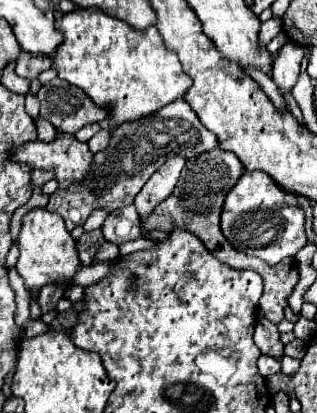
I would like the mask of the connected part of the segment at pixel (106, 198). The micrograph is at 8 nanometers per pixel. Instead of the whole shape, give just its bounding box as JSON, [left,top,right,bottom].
[48,99,218,231]

